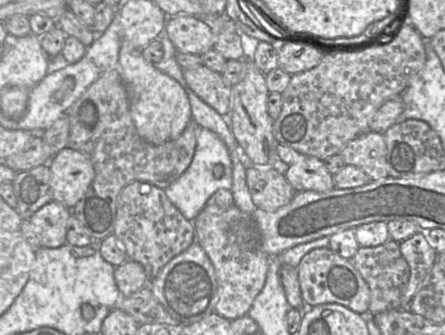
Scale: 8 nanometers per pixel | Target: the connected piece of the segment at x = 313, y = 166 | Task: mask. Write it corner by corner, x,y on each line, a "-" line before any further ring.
280,143
276,147
276,152
289,166
284,176
296,192
306,190
326,192
335,187
332,174
324,161
301,154

